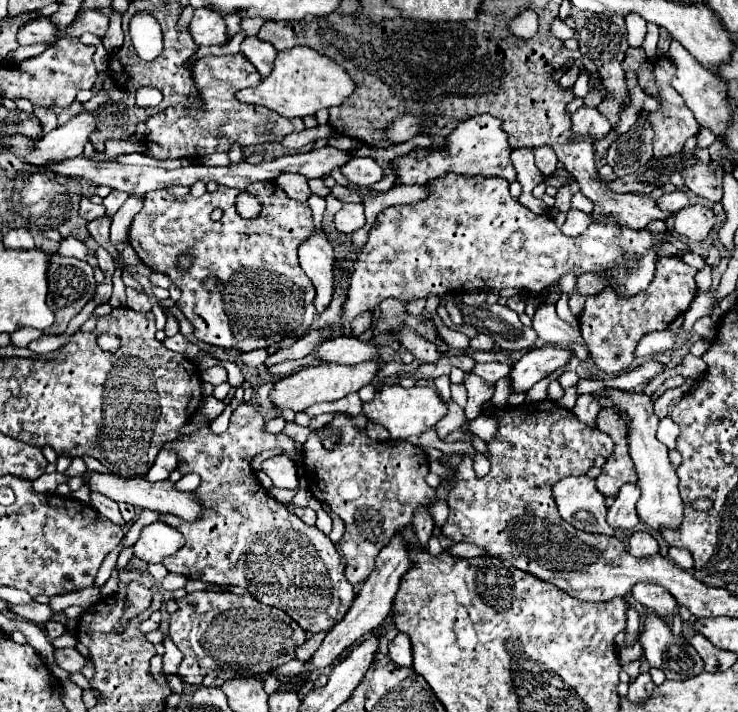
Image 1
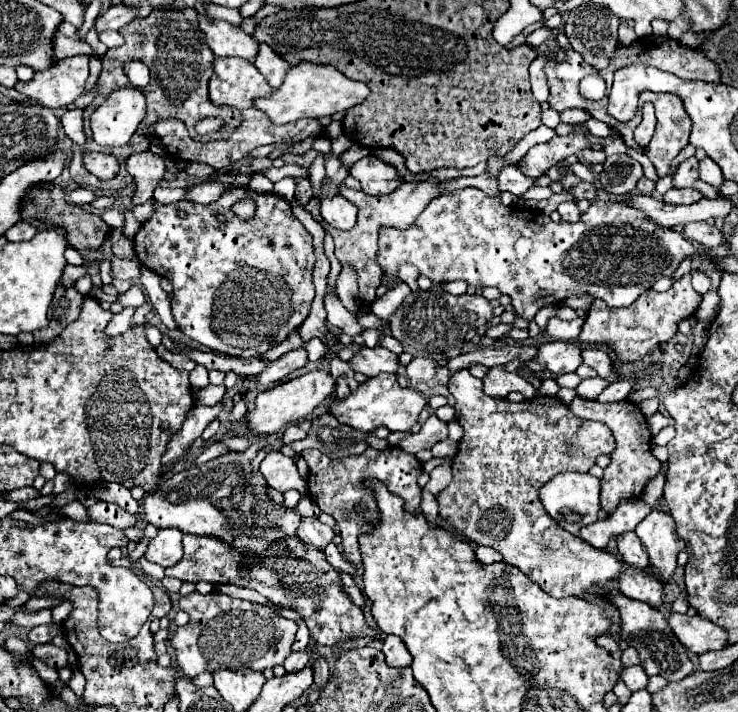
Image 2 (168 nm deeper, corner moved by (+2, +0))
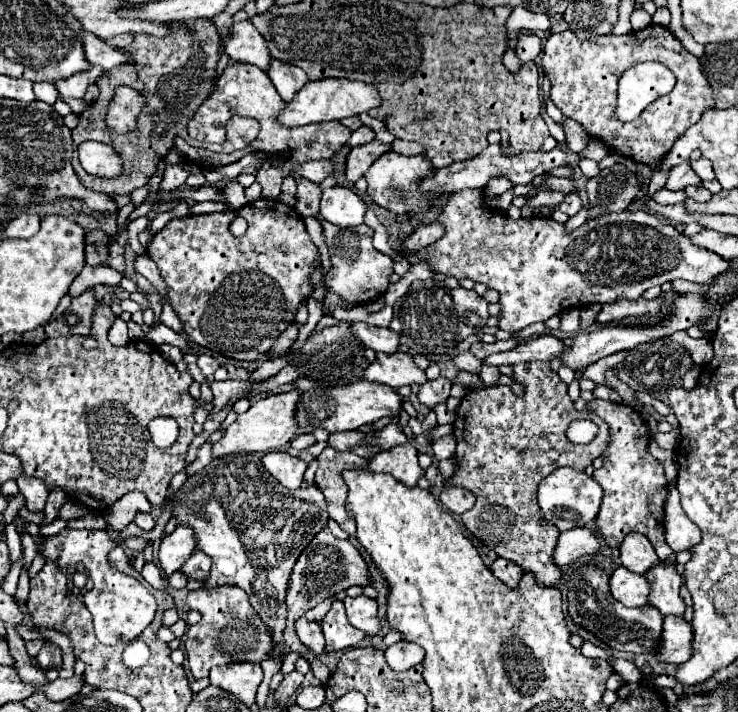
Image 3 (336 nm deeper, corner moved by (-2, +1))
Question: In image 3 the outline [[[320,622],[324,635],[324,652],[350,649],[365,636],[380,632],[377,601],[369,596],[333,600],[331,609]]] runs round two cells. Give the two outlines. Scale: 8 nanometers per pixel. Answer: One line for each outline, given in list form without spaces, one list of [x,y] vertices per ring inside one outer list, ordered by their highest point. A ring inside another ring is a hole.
[[[360,595],[356,598],[346,596],[343,600],[349,623],[358,631],[365,632],[366,636],[374,636],[380,632],[377,601],[369,596]]]
[[[333,600],[331,609],[320,622],[324,635],[324,652],[350,649],[365,638],[365,632],[358,631],[347,619],[345,605],[341,600]]]

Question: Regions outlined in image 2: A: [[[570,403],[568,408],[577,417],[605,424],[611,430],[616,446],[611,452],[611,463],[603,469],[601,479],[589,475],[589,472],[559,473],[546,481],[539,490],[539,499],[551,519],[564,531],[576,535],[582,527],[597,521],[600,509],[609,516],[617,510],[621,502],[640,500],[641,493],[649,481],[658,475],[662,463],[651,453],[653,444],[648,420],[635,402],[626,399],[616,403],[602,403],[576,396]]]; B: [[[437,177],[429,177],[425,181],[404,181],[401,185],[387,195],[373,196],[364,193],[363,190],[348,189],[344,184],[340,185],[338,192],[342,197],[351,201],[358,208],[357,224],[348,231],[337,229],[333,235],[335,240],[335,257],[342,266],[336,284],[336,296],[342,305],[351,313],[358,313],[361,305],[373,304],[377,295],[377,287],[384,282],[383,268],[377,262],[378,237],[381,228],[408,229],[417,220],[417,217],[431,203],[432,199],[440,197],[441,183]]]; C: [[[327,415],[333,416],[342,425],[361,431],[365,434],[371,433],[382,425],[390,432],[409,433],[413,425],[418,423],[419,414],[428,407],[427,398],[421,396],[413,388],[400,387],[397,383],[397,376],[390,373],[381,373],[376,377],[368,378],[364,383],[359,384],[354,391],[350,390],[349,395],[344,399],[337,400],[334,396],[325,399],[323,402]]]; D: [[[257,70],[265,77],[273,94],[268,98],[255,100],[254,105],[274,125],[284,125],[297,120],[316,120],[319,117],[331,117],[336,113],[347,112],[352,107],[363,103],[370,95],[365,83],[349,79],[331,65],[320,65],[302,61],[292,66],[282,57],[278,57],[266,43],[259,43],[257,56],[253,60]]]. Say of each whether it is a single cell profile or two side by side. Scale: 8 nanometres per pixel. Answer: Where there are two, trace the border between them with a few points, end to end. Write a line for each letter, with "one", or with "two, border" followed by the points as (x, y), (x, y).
A: two, border (600, 479), (599, 505), (601, 508)
B: two, border (342, 268), (349, 267), (353, 271), (356, 277), (357, 296), (361, 304)
C: one
D: two, border (292, 66), (285, 73), (280, 86), (273, 90)

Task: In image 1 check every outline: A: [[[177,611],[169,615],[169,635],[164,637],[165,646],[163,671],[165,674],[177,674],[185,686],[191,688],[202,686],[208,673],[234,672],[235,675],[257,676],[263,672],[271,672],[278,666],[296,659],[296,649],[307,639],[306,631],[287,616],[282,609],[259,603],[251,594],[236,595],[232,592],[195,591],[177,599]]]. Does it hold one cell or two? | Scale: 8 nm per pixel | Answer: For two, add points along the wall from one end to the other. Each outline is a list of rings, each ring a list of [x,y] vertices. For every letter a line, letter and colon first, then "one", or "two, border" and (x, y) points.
A: two, border (169, 634), (172, 642), (182, 655), (177, 665), (177, 673)

